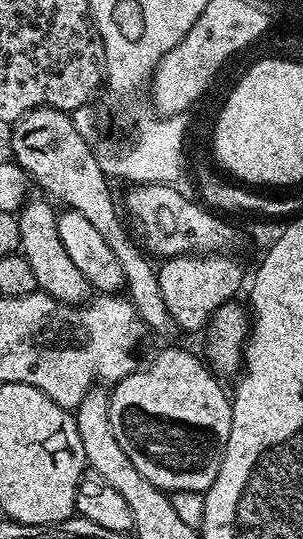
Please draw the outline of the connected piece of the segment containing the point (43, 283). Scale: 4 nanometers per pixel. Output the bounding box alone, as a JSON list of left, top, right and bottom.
[17,197,89,303]

